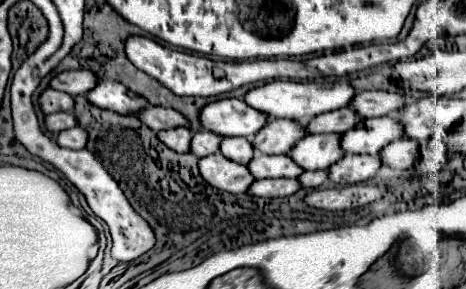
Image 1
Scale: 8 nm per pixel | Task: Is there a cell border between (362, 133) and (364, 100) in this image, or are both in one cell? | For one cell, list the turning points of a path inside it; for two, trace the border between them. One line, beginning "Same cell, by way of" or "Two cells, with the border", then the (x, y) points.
Two cells, with the border (359, 120), (374, 117), (394, 116)

